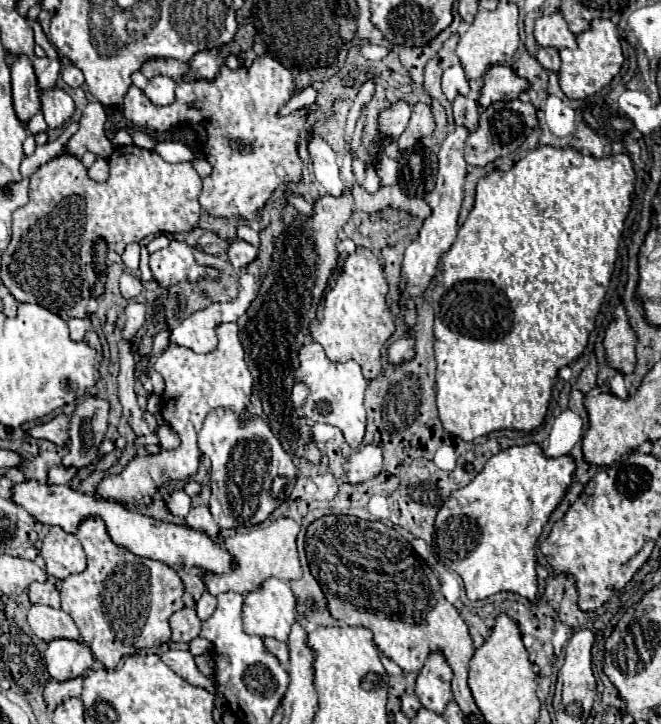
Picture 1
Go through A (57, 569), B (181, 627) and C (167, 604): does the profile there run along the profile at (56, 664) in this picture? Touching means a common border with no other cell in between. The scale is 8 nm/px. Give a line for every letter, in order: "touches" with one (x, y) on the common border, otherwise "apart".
A: apart
B: apart
C: touches (89, 647)

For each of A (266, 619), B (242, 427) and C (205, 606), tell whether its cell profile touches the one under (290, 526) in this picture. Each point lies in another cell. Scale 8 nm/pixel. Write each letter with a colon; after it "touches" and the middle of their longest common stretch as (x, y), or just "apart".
A: touches (264, 581)
B: touches (248, 528)
C: touches (211, 593)

